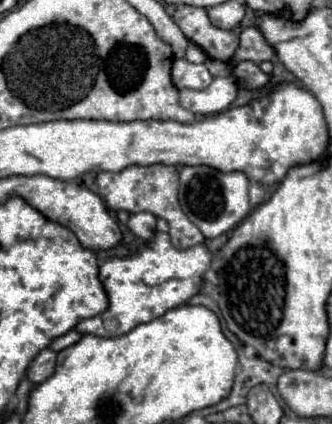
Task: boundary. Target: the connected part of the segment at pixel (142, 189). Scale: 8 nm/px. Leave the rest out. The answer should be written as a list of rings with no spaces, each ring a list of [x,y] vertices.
[[[130,165],[118,173],[98,173],[96,177],[98,191],[102,199],[106,201],[106,207],[110,211],[150,211],[156,217],[162,217],[170,225],[170,237],[172,245],[176,249],[190,249],[194,245],[204,243],[204,235],[186,219],[182,209],[178,207],[178,169],[170,165]]]

